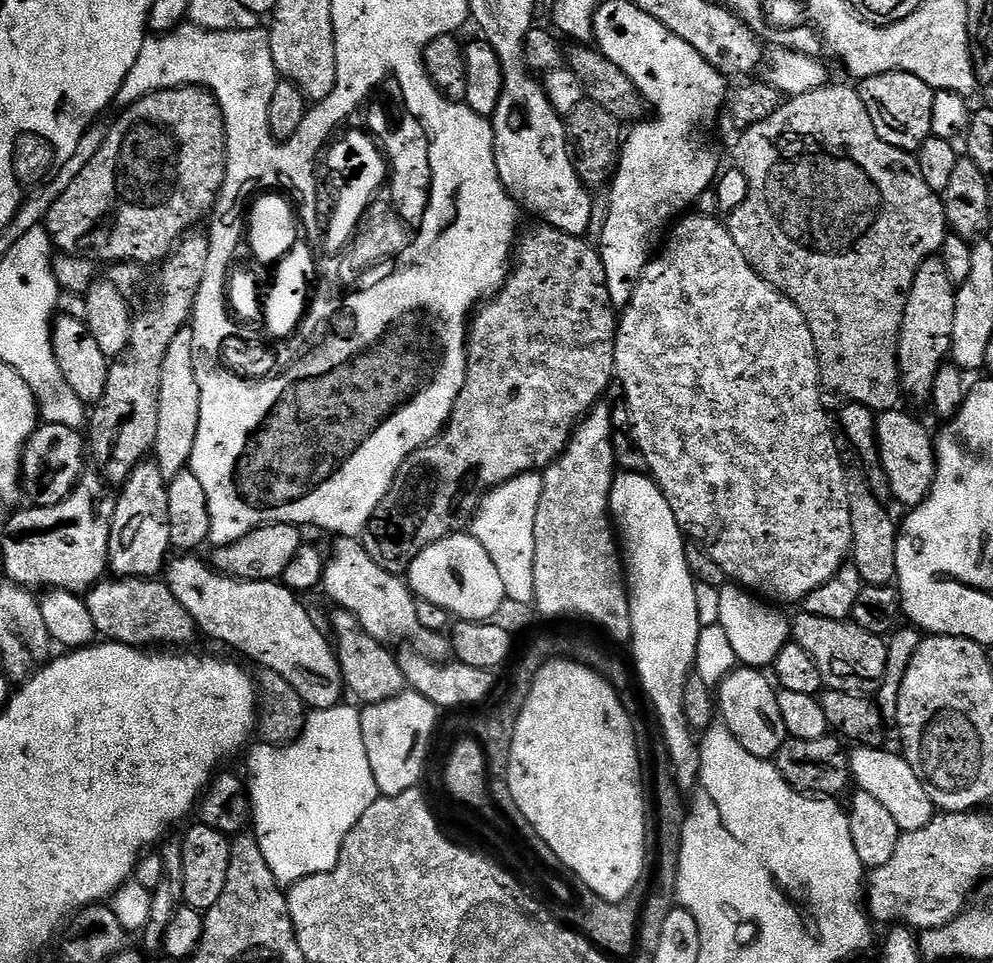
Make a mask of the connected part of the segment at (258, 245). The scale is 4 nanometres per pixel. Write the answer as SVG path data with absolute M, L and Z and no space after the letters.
M270 182L264 184L252 198L252 202L246 204L248 214L242 217L242 242L240 250L246 250L246 255L254 258L262 258L262 264L269 264L272 269L276 269L286 261L290 255L290 250L296 243L309 241L309 231L305 212L304 200L302 202L292 202L290 190L296 184L286 184L286 182Z

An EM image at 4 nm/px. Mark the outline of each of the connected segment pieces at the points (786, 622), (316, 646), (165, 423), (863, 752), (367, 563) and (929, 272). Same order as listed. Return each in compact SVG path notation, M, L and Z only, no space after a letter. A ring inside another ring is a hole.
M725 583L719 589L718 603L720 606L720 622L718 627L730 638L730 646L734 646L734 654L741 665L761 670L775 665L778 654L790 643L792 626L789 617L784 617L776 607L753 593L737 586ZM764 603L764 604L763 604ZM769 604L769 605L768 605Z
M180 554L166 568L166 583L168 588L182 602L186 614L194 618L197 629L204 632L212 640L220 644L229 644L237 648L244 656L249 656L261 669L269 668L274 674L282 674L290 686L302 698L309 709L333 708L335 704L345 699L346 689L344 675L340 669L340 661L330 643L329 637L312 621L310 613L304 609L304 604L297 593L289 590L283 582L274 580L236 580L222 572L213 569L207 559L199 560L196 554Z
M191 327L181 328L166 350L166 362L162 362L162 390L158 390L158 438L154 449L154 463L171 478L189 467L194 438L198 434L200 395L194 374L194 334Z
M856 746L851 749L850 763L852 766L852 780L859 791L866 794L874 794L886 810L894 817L894 822L898 822L901 832L910 830L922 830L932 821L934 815L934 796L926 790L926 786L920 781L918 775L910 766L910 762L905 760L903 755L896 756L889 750L878 748L865 748Z
M341 535L332 556L330 552L330 559L324 565L322 592L336 603L337 609L354 614L362 630L379 644L400 646L411 642L429 660L447 661L452 656L452 641L447 635L426 630L422 622L418 622L418 610L411 587L397 573L387 572L378 566L359 539L351 540L348 536L351 535Z
M929 258L922 262L906 302L906 310L900 327L900 387L903 395L912 400L927 401L932 394L935 375L952 351L954 334L954 306L957 285L953 284L947 268L940 258Z

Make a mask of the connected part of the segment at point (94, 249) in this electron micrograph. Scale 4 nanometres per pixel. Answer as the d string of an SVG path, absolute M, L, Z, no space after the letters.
M191 86L151 92L121 112L124 113L113 122L112 129L107 129L98 154L82 166L82 174L50 206L46 227L53 245L63 255L82 256L93 262L112 260L156 266L216 205L228 169L224 115L213 92Z

